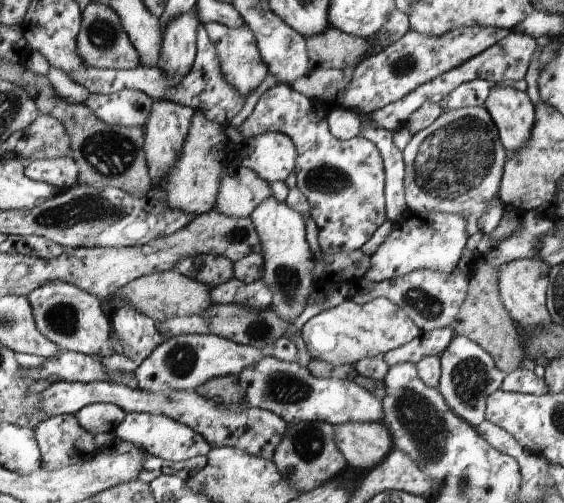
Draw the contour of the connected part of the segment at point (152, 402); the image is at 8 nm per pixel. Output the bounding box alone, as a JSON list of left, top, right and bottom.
[39,381,288,461]

